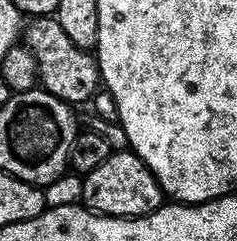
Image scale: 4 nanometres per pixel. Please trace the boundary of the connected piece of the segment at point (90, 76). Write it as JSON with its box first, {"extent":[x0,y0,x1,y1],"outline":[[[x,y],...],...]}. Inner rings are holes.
{"extent":[24,16,100,104],"outline":[[[38,16],[25,27],[24,45],[32,52],[38,65],[38,80],[41,89],[52,96],[71,104],[89,103],[100,89],[100,75],[95,55],[89,50],[82,50],[68,40],[64,28],[60,28],[57,17]]]}

